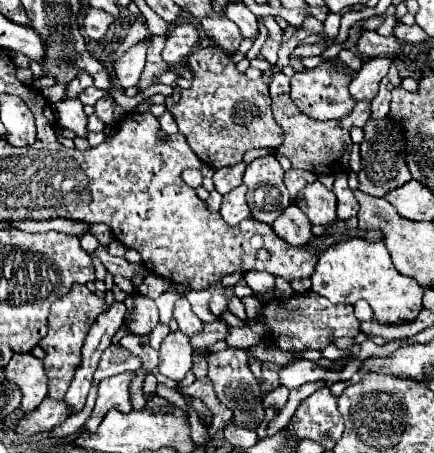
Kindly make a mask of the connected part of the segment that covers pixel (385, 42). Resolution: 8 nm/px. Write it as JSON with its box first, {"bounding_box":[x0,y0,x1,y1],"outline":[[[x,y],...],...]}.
{"bounding_box":[356,31,406,59],"outline":[[[362,31],[360,39],[356,43],[356,51],[362,57],[376,57],[376,55],[394,55],[400,59],[406,59],[402,55],[402,49],[396,41],[396,37],[382,37],[376,31]]]}

